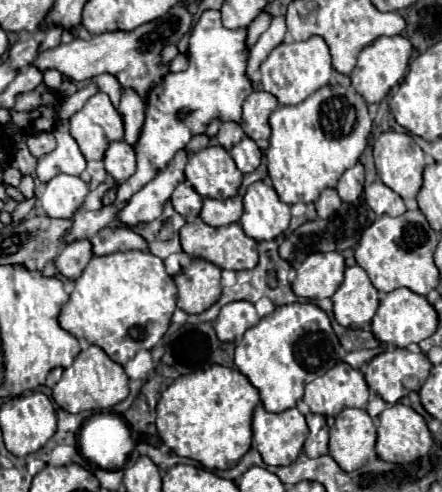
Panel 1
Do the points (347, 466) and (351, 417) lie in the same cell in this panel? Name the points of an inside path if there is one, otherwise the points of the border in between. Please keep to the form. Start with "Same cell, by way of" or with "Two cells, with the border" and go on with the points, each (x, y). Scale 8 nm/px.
Same cell, by way of (356, 441)

